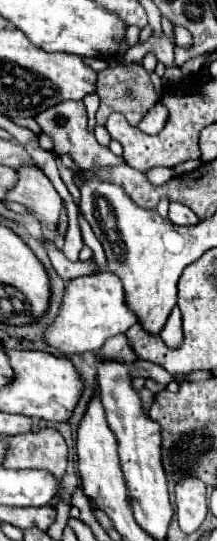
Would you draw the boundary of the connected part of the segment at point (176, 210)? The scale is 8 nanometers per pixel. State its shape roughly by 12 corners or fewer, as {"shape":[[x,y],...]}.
{"shape":[[179,202],[169,204],[169,220],[177,226],[197,224],[197,216]]}

